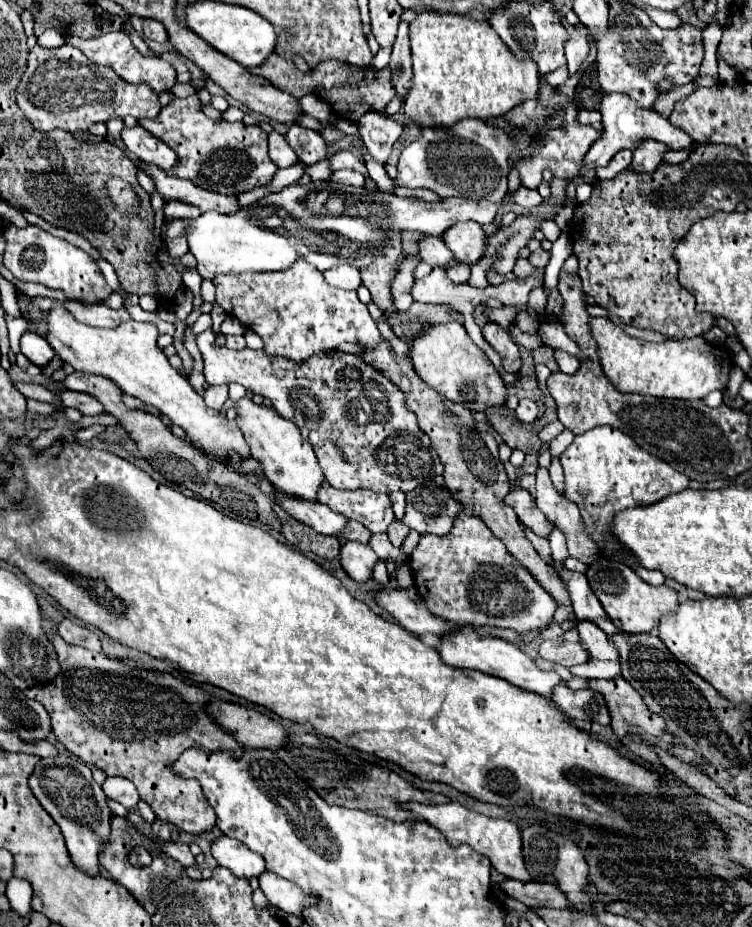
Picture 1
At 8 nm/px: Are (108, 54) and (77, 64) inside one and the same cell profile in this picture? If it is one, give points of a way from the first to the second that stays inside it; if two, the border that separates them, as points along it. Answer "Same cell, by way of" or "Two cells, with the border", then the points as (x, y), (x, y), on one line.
Two cells, with the border (65, 43), (81, 50), (82, 54), (90, 62), (98, 66), (112, 68), (122, 80), (125, 80), (125, 83), (147, 84), (159, 96)

